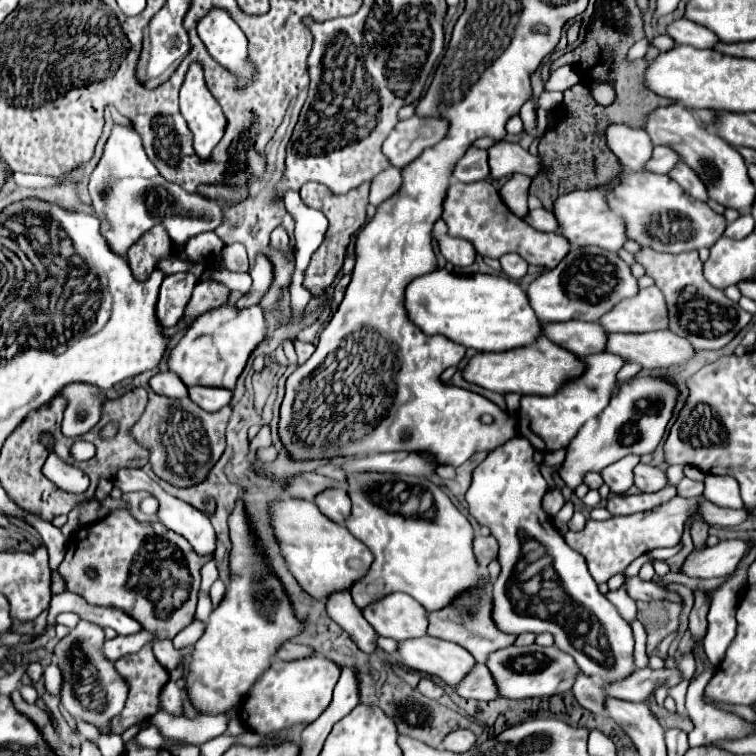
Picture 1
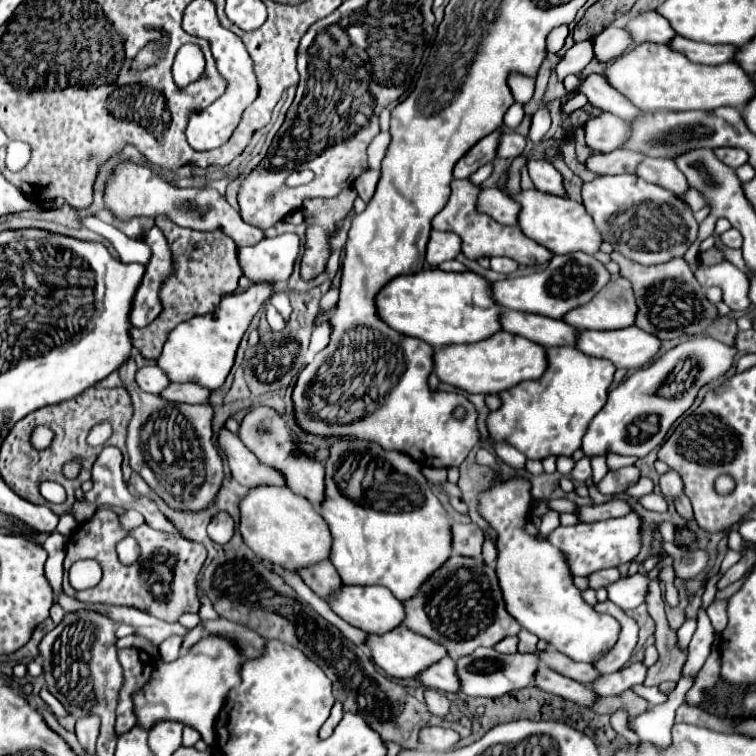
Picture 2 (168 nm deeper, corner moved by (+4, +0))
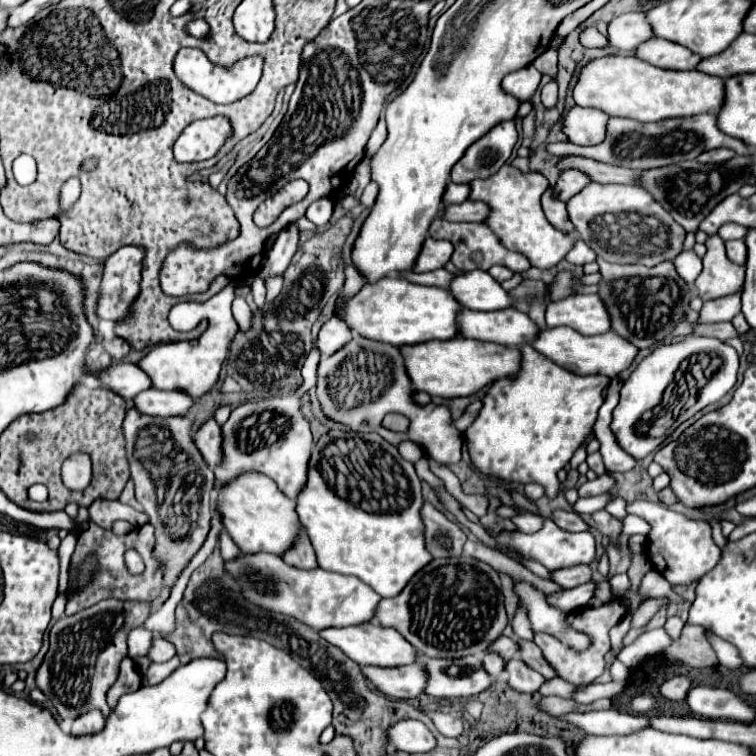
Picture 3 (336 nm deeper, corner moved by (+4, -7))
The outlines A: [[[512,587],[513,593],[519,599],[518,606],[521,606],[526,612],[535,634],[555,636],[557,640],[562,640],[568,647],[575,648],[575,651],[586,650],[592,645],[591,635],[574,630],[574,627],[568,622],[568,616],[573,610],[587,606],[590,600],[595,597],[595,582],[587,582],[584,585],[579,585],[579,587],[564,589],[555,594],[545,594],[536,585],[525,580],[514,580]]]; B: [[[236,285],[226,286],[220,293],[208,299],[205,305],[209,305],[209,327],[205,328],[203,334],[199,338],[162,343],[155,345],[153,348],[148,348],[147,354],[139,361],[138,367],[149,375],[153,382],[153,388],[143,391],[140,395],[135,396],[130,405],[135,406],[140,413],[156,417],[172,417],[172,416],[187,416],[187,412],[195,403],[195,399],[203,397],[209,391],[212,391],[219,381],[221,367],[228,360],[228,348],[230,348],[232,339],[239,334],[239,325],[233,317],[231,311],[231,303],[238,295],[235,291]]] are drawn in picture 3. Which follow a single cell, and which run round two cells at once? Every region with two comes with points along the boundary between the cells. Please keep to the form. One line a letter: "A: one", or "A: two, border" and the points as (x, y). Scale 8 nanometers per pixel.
A: two, border (547, 594), (546, 599), (549, 602), (569, 613)
B: two, border (153, 388), (182, 390), (194, 399)

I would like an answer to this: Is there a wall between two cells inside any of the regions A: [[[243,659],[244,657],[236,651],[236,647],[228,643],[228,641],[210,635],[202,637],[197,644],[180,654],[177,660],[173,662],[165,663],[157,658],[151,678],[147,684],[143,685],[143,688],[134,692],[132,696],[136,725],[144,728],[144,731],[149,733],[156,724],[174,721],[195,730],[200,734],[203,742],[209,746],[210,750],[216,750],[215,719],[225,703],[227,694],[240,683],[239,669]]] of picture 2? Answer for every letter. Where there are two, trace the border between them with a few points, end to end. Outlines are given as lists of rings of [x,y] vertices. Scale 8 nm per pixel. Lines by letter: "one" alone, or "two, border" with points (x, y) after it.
A: one

